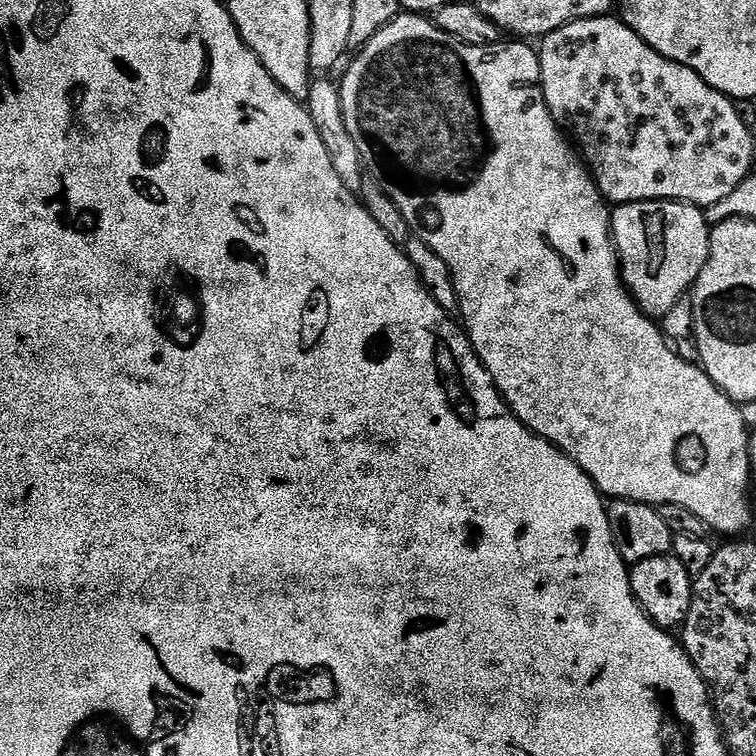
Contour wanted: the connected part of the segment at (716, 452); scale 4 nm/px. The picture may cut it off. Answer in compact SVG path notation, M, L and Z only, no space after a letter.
M401 14L396 16L394 22L382 26L382 30L378 30L378 34L374 34L374 38L370 38L370 42L366 42L366 46L359 49L353 55L356 57L353 58L352 65L345 70L344 77L339 77L338 83L340 86L340 97L342 98L343 117L346 118L346 130L352 132L354 146L358 146L358 154L362 158L367 175L376 181L377 186L387 196L394 198L394 206L398 206L398 210L402 210L402 218L406 218L406 222L411 226L415 239L426 242L426 246L430 246L430 250L434 250L434 254L438 254L438 258L442 258L442 262L446 262L446 266L450 270L452 281L456 287L456 293L460 299L458 316L462 321L462 327L468 333L469 338L472 339L474 350L480 355L480 361L486 366L486 370L490 374L492 381L496 383L496 389L504 395L504 401L508 403L508 407L512 409L512 413L534 434L546 438L555 448L561 448L578 466L582 466L582 470L596 483L596 487L600 489L605 497L615 498L617 500L637 500L643 504L653 506L662 504L686 506L686 510L694 510L694 514L698 514L698 518L702 518L702 522L706 522L706 526L713 533L721 532L724 538L739 537L736 535L739 532L746 531L752 524L752 504L748 501L748 487L752 484L752 468L754 468L754 462L748 453L750 429L748 429L746 422L742 418L740 405L727 396L707 376L699 363L691 360L683 360L672 349L672 345L668 343L668 337L664 335L663 327L653 317L649 316L647 312L641 310L639 304L633 300L632 294L629 292L620 270L620 257L616 255L616 244L611 238L612 212L603 194L600 192L600 188L596 184L591 171L586 167L581 153L573 147L569 137L565 135L560 125L557 124L555 118L550 114L548 103L544 97L544 85L540 83L540 57L537 49L533 45L531 48L528 45L531 43L528 42L512 43L516 44L507 44L507 42L504 42L495 48L470 46L469 44L458 42L458 38L454 38L450 34L438 30L438 26L427 15Z

